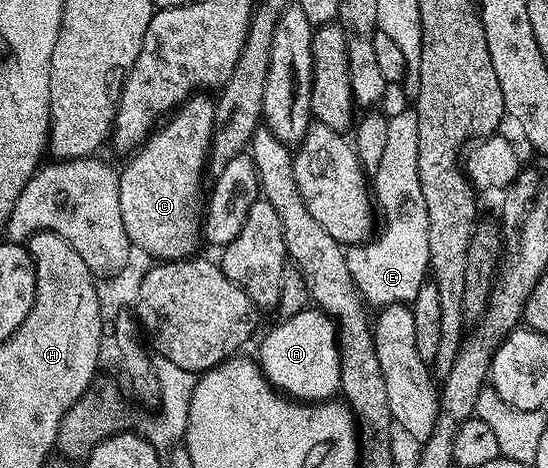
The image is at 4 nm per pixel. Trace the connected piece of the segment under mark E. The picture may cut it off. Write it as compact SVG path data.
M413 109L404 110L391 115L388 122L383 157L380 158L378 171L372 174L372 196L381 226L377 235L365 244L349 245L346 251L348 270L358 291L369 305L374 304L376 308L396 303L413 303L420 286L427 281L430 264L428 208L424 194L421 193L416 165L418 115Z

